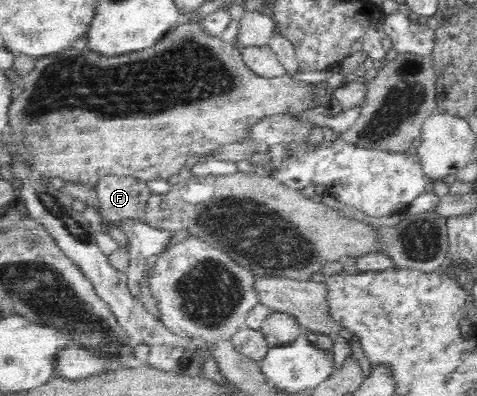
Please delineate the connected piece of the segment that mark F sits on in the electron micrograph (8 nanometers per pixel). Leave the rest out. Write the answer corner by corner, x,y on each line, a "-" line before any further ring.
107,174
96,181
93,190
97,191
103,233
113,227
122,229
127,221
145,219
152,193
144,181

